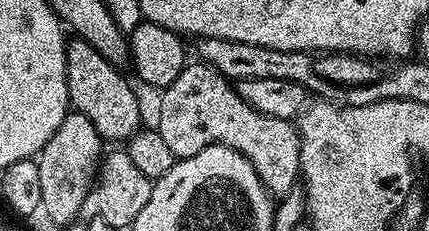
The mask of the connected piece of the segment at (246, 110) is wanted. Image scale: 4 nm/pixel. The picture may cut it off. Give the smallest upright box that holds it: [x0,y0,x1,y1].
[157,60,301,200]

